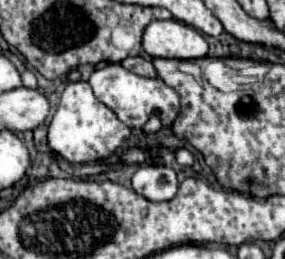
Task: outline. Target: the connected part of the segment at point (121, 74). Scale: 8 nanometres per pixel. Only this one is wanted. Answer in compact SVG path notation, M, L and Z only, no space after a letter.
M109 64L103 70L95 70L89 78L89 84L95 92L95 96L109 106L121 122L125 122L129 128L143 128L143 124L149 120L153 110L161 112L161 122L167 126L171 124L177 114L179 114L179 98L177 92L169 86L165 86L165 82L161 82L161 78L157 80L149 80L149 78L141 78L129 70L125 70L121 64Z

